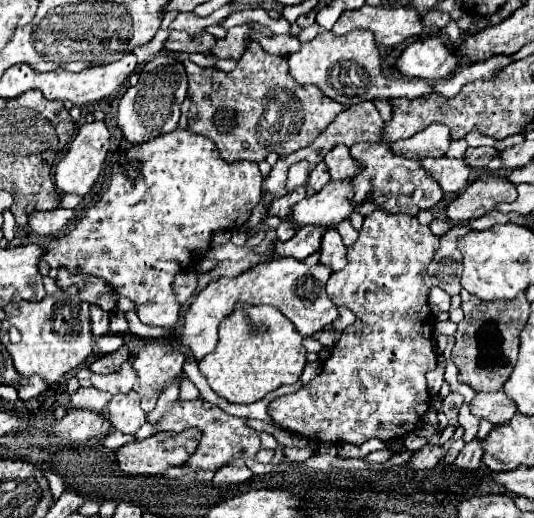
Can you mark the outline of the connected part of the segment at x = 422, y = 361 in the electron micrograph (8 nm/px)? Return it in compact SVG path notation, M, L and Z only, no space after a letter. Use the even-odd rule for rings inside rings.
M376 209L364 217L358 241L348 247L348 265L338 273L332 273L326 285L326 291L336 305L346 305L354 311L356 323L350 329L344 329L330 359L322 367L322 373L310 385L292 395L278 397L268 405L268 415L278 427L312 441L362 445L372 437L382 441L400 439L420 425L424 413L430 409L424 375L436 367L438 357L432 345L434 317L428 307L428 285L420 271L428 267L436 249L438 237L412 215L390 215Z

